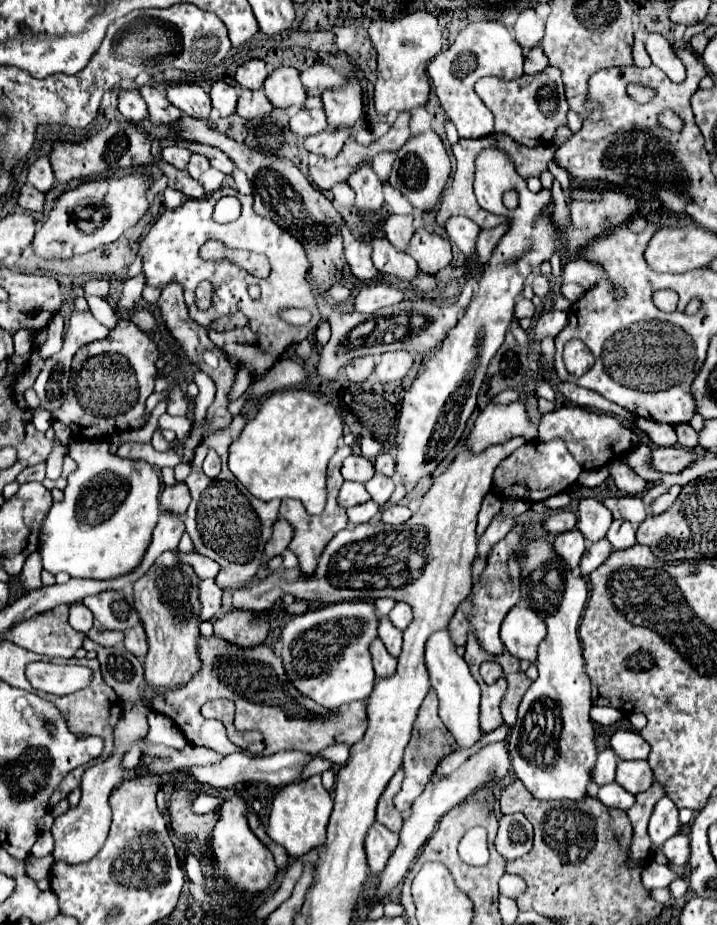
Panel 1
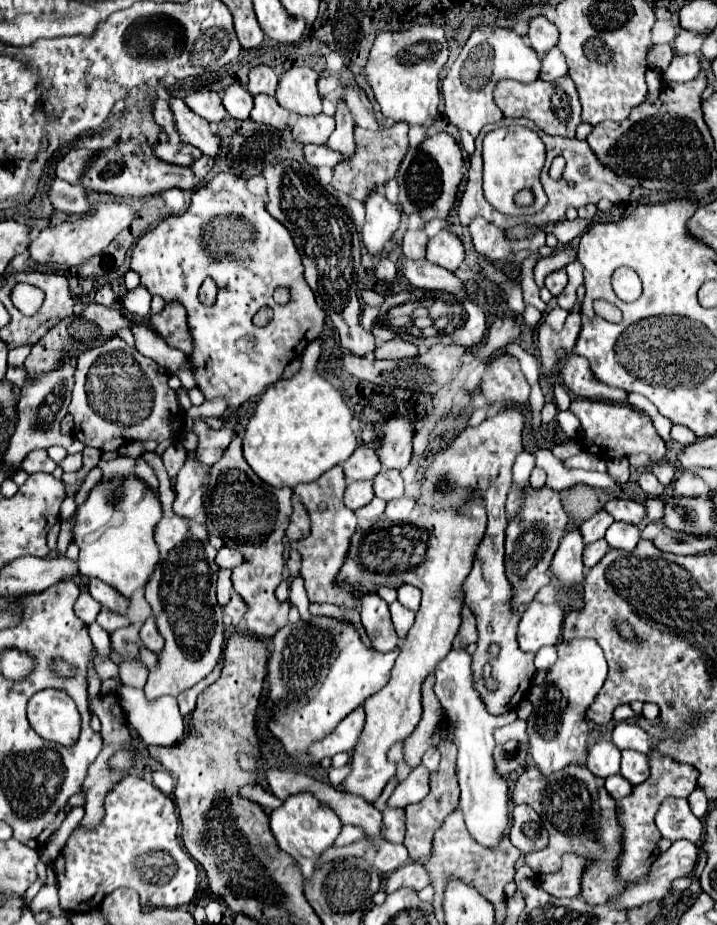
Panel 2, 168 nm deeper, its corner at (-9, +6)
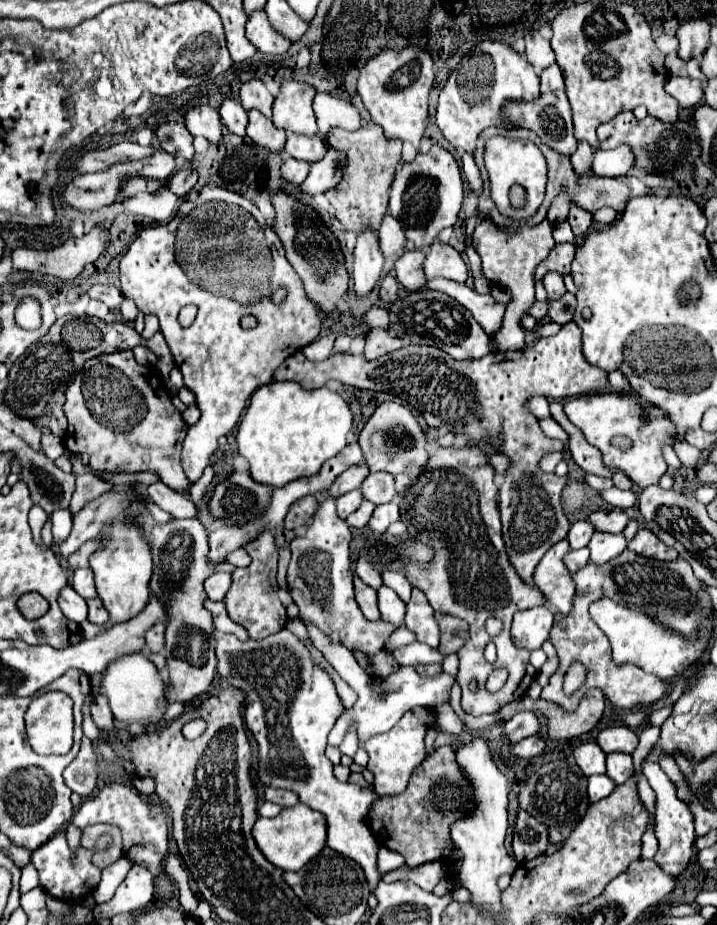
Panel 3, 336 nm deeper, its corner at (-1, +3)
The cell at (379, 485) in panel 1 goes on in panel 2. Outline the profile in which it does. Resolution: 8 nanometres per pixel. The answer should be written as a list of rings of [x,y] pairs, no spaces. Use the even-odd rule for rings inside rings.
[[[382,470],[374,478],[374,494],[382,500],[394,500],[404,496],[404,482],[398,470]]]

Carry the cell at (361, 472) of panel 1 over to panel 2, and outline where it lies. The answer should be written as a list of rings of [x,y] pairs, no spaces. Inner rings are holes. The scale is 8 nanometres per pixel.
[[[358,446],[354,454],[342,464],[348,482],[372,480],[380,472],[380,458],[372,446]]]

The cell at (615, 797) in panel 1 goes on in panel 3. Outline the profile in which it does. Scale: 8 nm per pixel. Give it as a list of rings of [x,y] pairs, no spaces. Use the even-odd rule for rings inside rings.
[[[592,775],[588,777],[588,801],[596,803],[604,797],[608,797],[614,791],[614,781],[608,779],[606,775]]]

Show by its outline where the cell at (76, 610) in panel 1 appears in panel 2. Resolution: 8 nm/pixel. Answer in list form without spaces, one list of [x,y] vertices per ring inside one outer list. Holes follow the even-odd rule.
[[[82,592],[80,598],[78,598],[76,604],[74,604],[74,612],[76,612],[76,616],[78,616],[84,624],[92,624],[92,622],[96,620],[96,616],[98,616],[100,610],[102,610],[102,606],[96,604],[94,598],[92,598],[90,594],[86,594],[86,592]]]

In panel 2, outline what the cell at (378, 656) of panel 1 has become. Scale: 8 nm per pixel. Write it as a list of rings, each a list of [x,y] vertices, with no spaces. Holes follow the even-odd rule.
[[[378,594],[362,596],[362,624],[372,648],[378,652],[392,652],[400,646],[400,638],[396,636],[388,614],[388,604]]]

